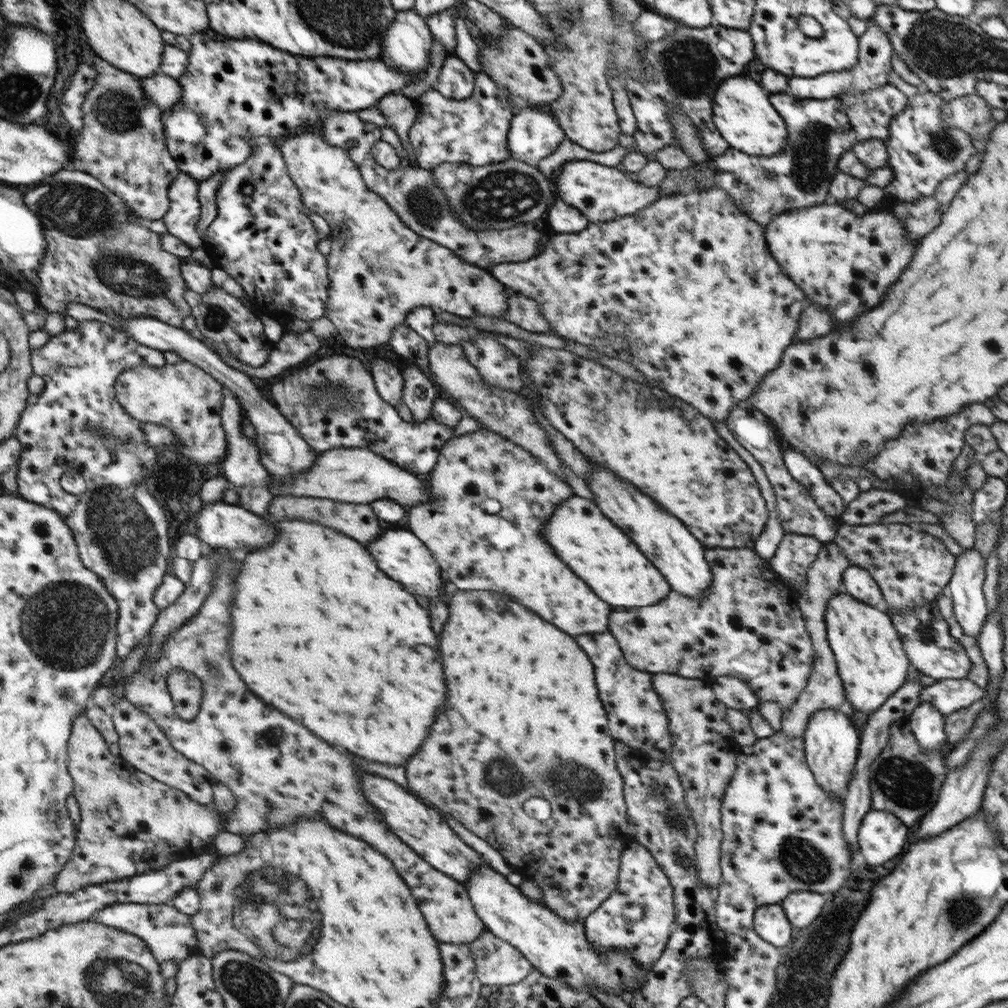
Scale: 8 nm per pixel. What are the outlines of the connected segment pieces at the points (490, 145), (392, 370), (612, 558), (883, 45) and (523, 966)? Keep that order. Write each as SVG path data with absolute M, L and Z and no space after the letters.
M484 72L475 74L474 92L462 100L442 96L436 88L418 99L420 104L415 121L409 130L409 141L417 158L417 166L433 170L442 163L486 166L511 158L507 134L514 114L511 113L511 96Z
M373 359L369 363L369 370L376 382L378 394L394 408L402 401L403 375L398 368L386 359Z
M573 496L559 504L543 526L543 535L550 546L558 548L558 556L562 556L562 560L566 560L566 564L570 564L570 568L574 568L602 600L614 604L614 608L649 607L665 599L672 590L656 566L640 554L638 546L630 542L630 538L622 534L622 530L616 528L591 499Z
M868 20L867 25L866 32L859 37L859 59L854 68L842 70L842 72L826 72L816 78L790 77L785 91L805 99L828 100L833 96L840 96L843 92L868 92L888 84L893 70L892 58L895 52L892 41L875 22Z
M488 930L469 945L476 963L476 978L486 986L499 988L516 984L534 969L519 950Z

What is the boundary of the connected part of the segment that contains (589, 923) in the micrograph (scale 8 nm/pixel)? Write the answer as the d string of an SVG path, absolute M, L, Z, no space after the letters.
M630 841L624 854L621 854L620 870L618 873L617 887L595 911L592 912L584 921L585 935L589 943L593 944L597 950L616 950L622 948L626 950L630 957L640 965L642 974L638 974L638 983L644 984L646 974L653 963L661 956L661 952L666 948L671 928L676 920L676 911L674 911L674 890L668 877L662 872L661 866L654 860L654 857L640 843Z

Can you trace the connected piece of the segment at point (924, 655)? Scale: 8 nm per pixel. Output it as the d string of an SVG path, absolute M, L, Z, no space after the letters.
M924 603L903 613L889 613L893 624L904 642L905 652L915 669L922 674L942 679L966 679L971 669L971 660L966 649L957 638L950 634L946 619L940 614L935 603Z

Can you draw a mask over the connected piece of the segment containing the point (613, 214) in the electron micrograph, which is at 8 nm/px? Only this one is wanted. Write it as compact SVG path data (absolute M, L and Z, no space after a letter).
M590 160L567 162L559 172L556 183L562 200L577 208L590 223L631 216L644 210L660 198L659 187L648 187L632 181L624 170Z

